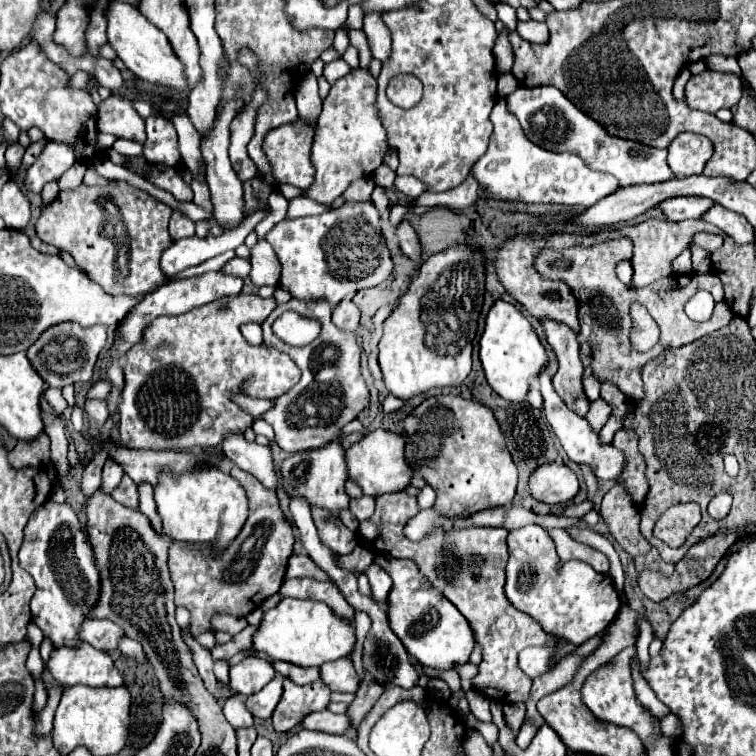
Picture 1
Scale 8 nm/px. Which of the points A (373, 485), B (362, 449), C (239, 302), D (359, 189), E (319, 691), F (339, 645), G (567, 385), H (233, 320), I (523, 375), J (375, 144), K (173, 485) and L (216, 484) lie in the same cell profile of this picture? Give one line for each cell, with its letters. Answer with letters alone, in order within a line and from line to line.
A B
C H
D
E
F
G
I
J
K L

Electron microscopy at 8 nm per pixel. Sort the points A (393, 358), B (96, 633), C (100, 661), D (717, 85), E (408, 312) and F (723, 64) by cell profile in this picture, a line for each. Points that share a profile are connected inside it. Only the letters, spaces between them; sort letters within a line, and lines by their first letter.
A E
B
C
D
F

